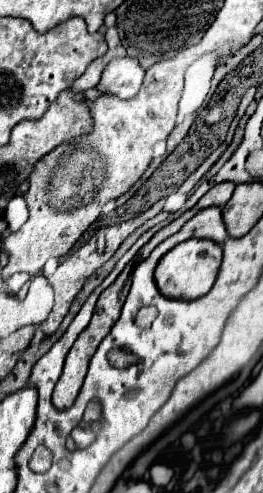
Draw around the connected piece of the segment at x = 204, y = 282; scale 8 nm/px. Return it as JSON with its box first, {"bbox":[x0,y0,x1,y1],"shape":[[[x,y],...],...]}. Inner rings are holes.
{"bbox":[155,238,221,300],"shape":[[[191,238],[187,242],[177,244],[173,250],[169,250],[155,268],[155,284],[159,292],[167,298],[177,300],[195,300],[207,294],[215,282],[215,276],[219,272],[221,264],[221,248],[211,240],[197,240]]]}

